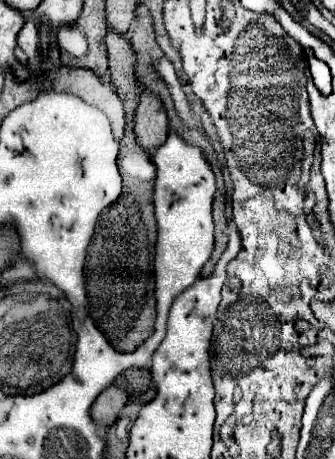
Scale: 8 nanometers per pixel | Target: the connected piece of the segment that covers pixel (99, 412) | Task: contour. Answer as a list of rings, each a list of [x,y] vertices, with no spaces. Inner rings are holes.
[[[118,386],[104,388],[104,392],[100,392],[100,396],[96,398],[96,402],[90,408],[92,420],[98,424],[112,426],[118,418],[118,412],[126,406],[126,402],[128,402],[128,392],[120,390]]]

